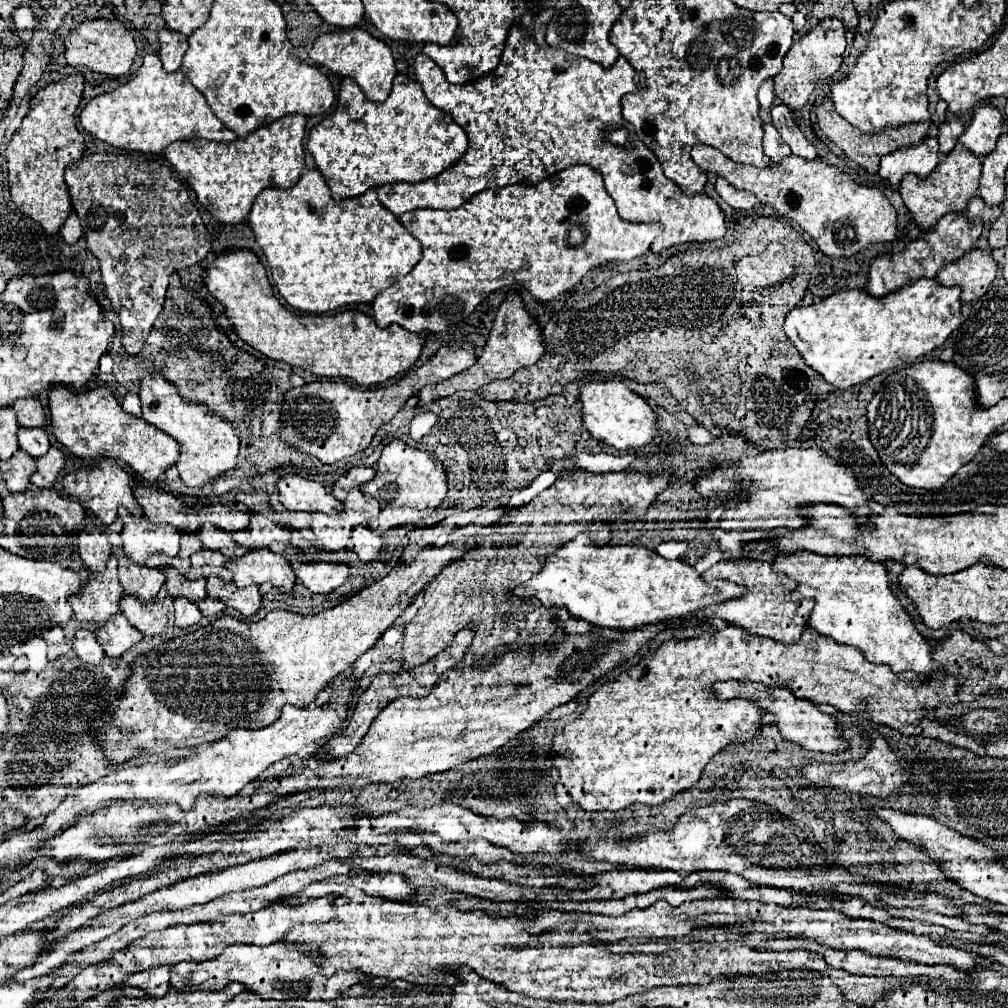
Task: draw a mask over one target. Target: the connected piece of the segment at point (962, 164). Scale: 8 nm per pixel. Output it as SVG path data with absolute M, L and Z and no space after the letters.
M954 149L954 153L946 155L926 181L922 181L920 177L914 177L914 175L904 177L902 185L900 185L900 195L902 195L904 205L908 207L910 215L914 217L916 225L922 231L928 231L946 213L964 213L968 199L972 199L978 193L980 175L982 175L980 159L976 155L972 155L968 149Z

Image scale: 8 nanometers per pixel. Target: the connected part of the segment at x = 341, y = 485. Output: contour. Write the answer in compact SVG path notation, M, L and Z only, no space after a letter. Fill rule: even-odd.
M352 467L348 473L344 473L332 487L332 495L338 501L346 501L346 495L350 489L354 487L362 487L366 481L372 481L374 477L374 469L372 467Z

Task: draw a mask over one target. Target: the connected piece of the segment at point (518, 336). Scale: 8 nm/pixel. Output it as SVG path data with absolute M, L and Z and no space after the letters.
M508 295L498 313L496 313L496 319L494 319L494 325L492 325L492 331L488 335L488 341L480 353L480 357L476 359L476 363L442 381L442 383L436 383L436 385L430 385L430 387L424 387L420 393L418 393L418 407L424 407L436 399L442 399L442 397L448 397L456 391L462 391L462 389L468 389L468 391L476 391L480 387L484 387L486 383L494 381L494 379L508 379L516 369L520 367L528 367L532 363L536 363L540 357L544 355L544 341L542 341L542 331L538 327L538 323L526 313L524 309L524 303L518 295Z

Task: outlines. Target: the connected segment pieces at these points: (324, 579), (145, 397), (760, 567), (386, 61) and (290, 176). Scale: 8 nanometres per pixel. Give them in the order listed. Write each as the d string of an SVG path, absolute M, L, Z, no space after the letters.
M302 563L296 569L296 577L312 593L330 593L348 579L348 565Z
M148 375L140 383L140 399L142 399L142 419L160 431L168 433L180 443L180 459L176 463L180 471L180 479L188 487L204 487L212 479L224 475L226 471L236 467L238 457L238 437L234 433L234 425L208 415L204 405L184 401L176 387L164 379L164 375Z
M734 559L734 561L718 561L714 567L710 567L704 575L704 581L714 579L726 579L734 581L738 585L746 585L746 595L740 599L716 605L714 609L706 609L702 617L718 617L722 621L728 621L732 625L738 625L746 629L752 635L768 637L778 643L796 643L804 629L808 627L808 615L814 607L812 599L792 601L792 589L788 587L788 579L784 573L778 573L770 567L768 561L754 561L754 559Z
M350 29L350 31L320 35L310 49L310 59L316 65L326 67L328 71L340 77L354 79L370 101L386 101L392 89L392 81L396 77L396 67L394 67L394 57L390 47L384 41L372 37L364 29Z
M288 115L264 125L244 139L232 143L214 143L206 139L188 139L172 143L164 155L196 193L214 221L236 225L248 217L248 211L260 191L266 187L290 189L304 173L304 139L306 117Z

